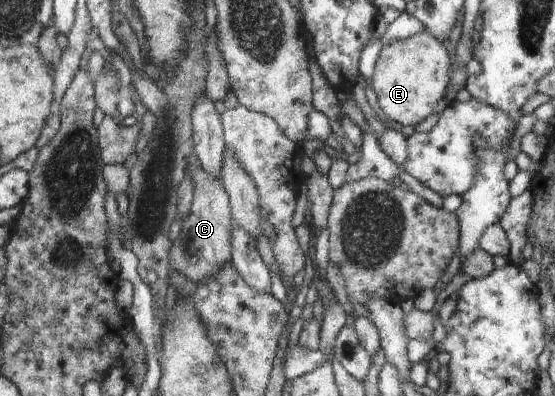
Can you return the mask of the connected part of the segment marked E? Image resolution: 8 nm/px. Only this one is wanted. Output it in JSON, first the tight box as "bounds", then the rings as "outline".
{"bounds":[371,33,451,126],"outline":[[[421,33],[403,40],[392,40],[380,50],[379,58],[374,66],[371,84],[373,104],[390,120],[399,122],[402,126],[415,126],[431,115],[435,104],[442,102],[445,92],[448,92],[449,68],[451,68],[451,60],[445,46],[431,34]]]}

